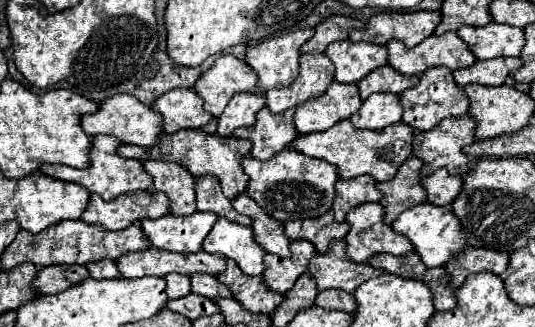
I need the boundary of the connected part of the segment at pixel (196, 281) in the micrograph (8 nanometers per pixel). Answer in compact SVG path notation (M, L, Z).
M193 274L191 276L191 290L195 294L211 298L211 300L215 300L215 298L231 298L231 290L211 274Z

